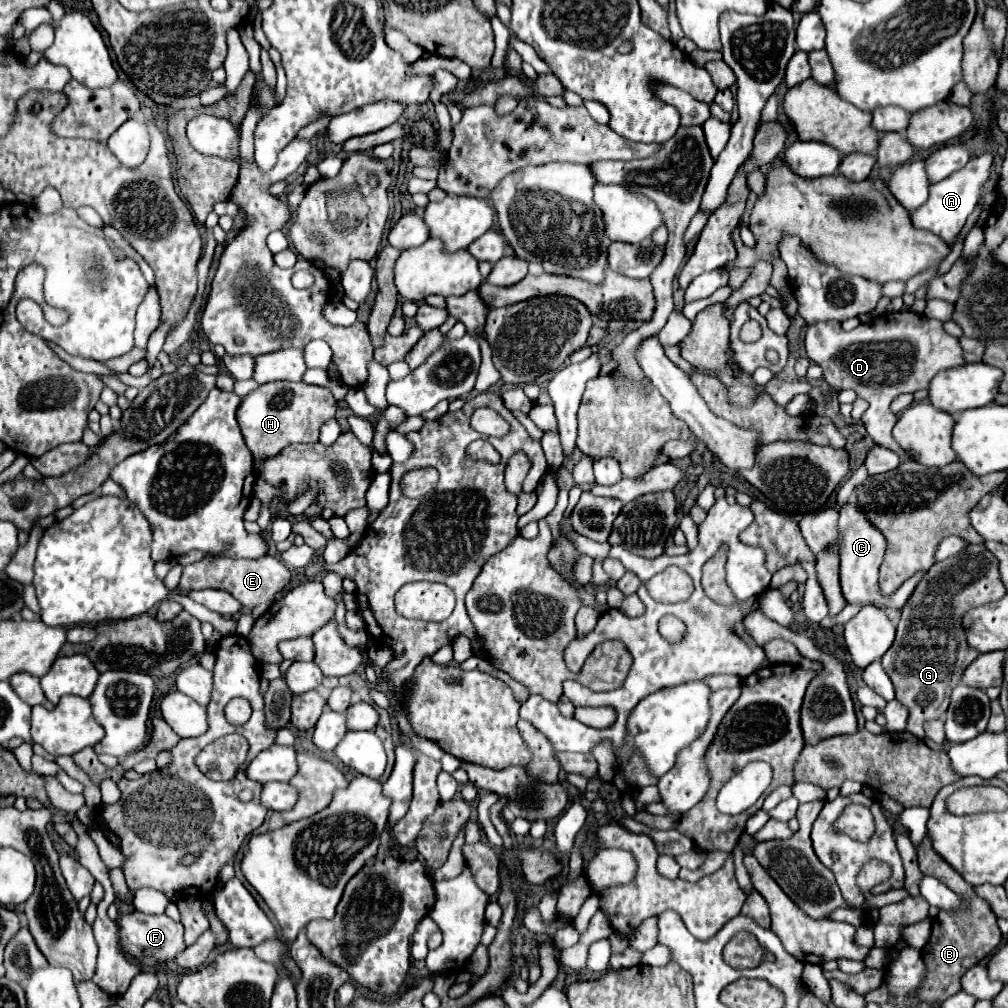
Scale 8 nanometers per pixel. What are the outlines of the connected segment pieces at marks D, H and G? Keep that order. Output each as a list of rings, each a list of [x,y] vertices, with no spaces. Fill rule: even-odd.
[[[898,311],[874,317],[868,323],[860,323],[852,331],[844,331],[840,323],[812,323],[804,337],[808,357],[824,369],[824,381],[834,389],[854,389],[858,397],[870,403],[868,411],[862,415],[868,435],[874,443],[896,451],[906,459],[904,451],[892,437],[892,427],[896,425],[896,415],[890,411],[890,403],[900,393],[914,393],[926,389],[930,379],[940,369],[960,367],[964,363],[962,347],[956,337],[942,329],[938,319],[928,319],[914,311]],[[902,343],[900,353],[892,353],[890,345]]]
[[[274,381],[254,389],[242,399],[238,407],[238,423],[254,461],[264,461],[292,443],[316,443],[320,425],[334,417],[336,407],[338,403],[326,387],[310,387],[302,381]]]
[[[970,545],[966,551],[932,565],[914,589],[902,609],[896,639],[882,657],[882,667],[894,683],[896,699],[908,707],[906,729],[912,735],[924,739],[924,723],[946,713],[950,691],[960,683],[964,669],[978,657],[978,651],[968,647],[960,625],[964,611],[1000,599],[1004,593],[998,561],[984,545]]]

